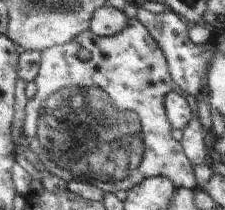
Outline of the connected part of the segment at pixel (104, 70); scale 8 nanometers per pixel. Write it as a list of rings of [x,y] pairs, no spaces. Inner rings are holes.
[[[129,18],[125,28],[111,38],[85,32],[65,46],[45,50],[41,54],[35,86],[37,96],[27,102],[23,130],[29,150],[35,152],[39,162],[45,166],[45,174],[57,176],[65,184],[93,182],[103,186],[109,194],[119,190],[129,192],[133,186],[153,176],[171,178],[177,190],[197,190],[195,166],[191,164],[189,156],[185,156],[185,148],[171,136],[175,128],[169,122],[165,106],[165,100],[173,90],[177,90],[177,84],[173,82],[163,48],[157,46],[151,32],[137,18]],[[81,50],[89,52],[87,60],[79,58]]]

